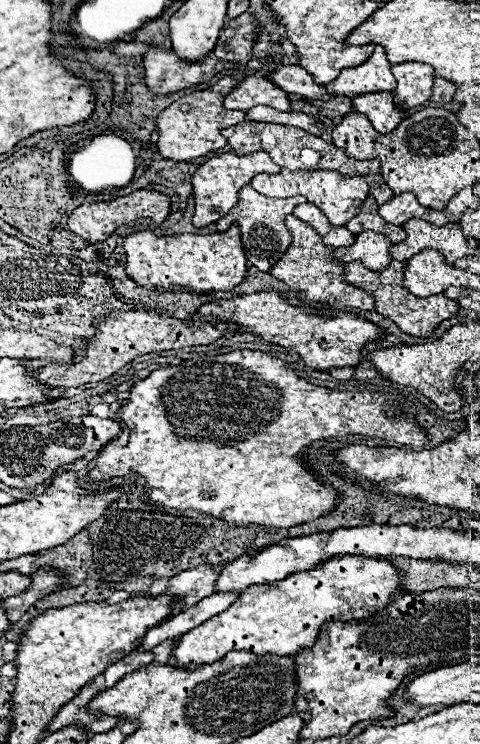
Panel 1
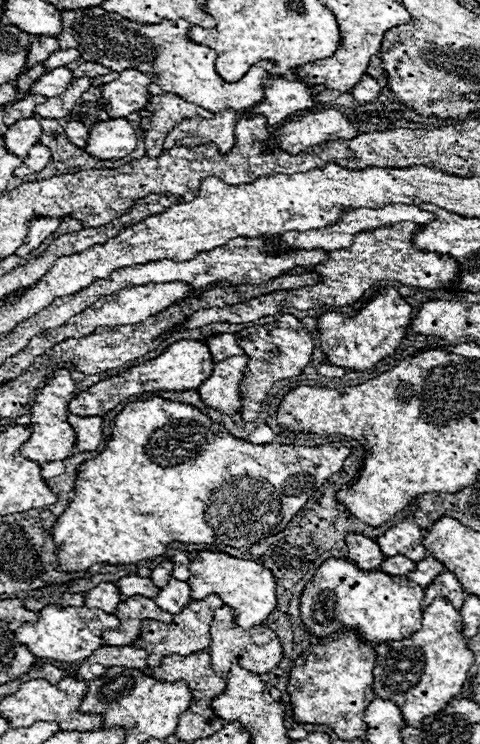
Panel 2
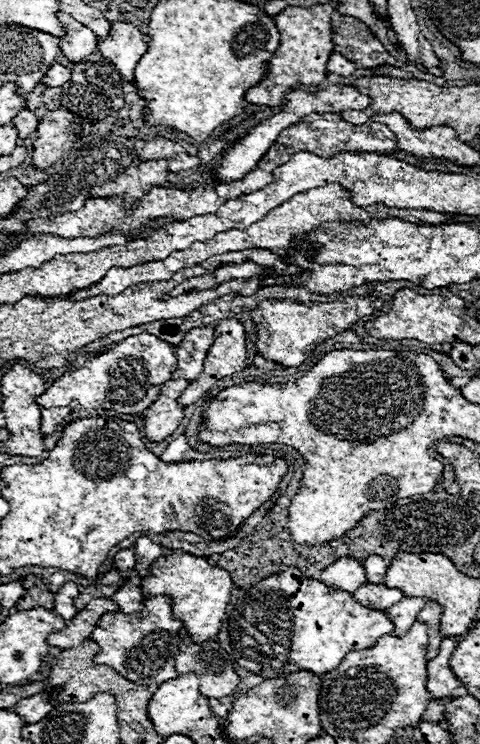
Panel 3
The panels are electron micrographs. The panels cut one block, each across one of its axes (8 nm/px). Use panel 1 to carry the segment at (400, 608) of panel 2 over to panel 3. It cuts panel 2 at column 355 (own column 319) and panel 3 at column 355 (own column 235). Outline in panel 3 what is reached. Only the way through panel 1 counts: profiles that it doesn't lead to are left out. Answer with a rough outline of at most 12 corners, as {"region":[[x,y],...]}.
{"region":[[292,566],[234,588],[214,640],[322,676],[394,628]]}

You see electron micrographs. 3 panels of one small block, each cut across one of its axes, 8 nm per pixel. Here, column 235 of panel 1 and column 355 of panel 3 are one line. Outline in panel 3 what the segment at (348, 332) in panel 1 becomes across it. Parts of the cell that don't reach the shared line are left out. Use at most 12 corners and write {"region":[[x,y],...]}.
{"region":[[374,296],[252,310],[256,352],[300,366],[310,344],[380,312]]}

